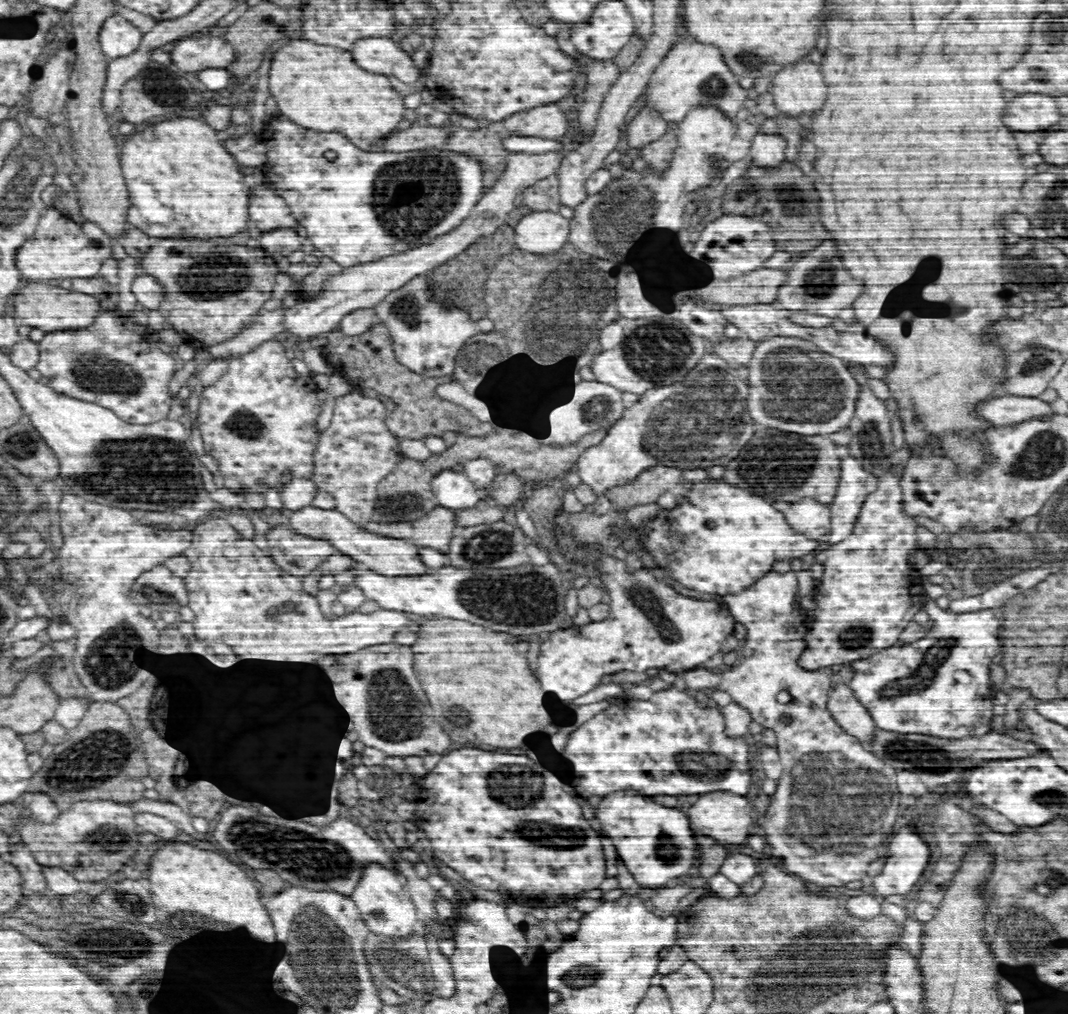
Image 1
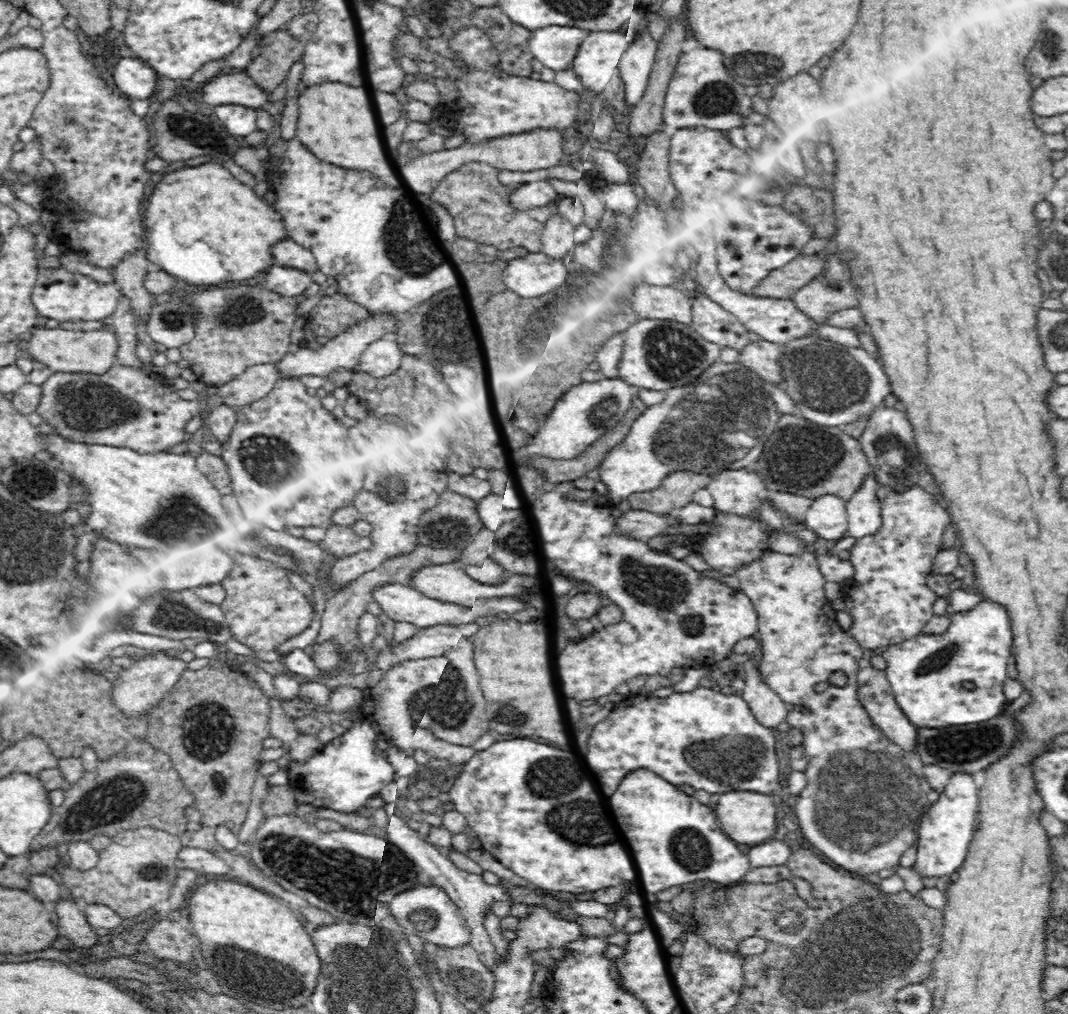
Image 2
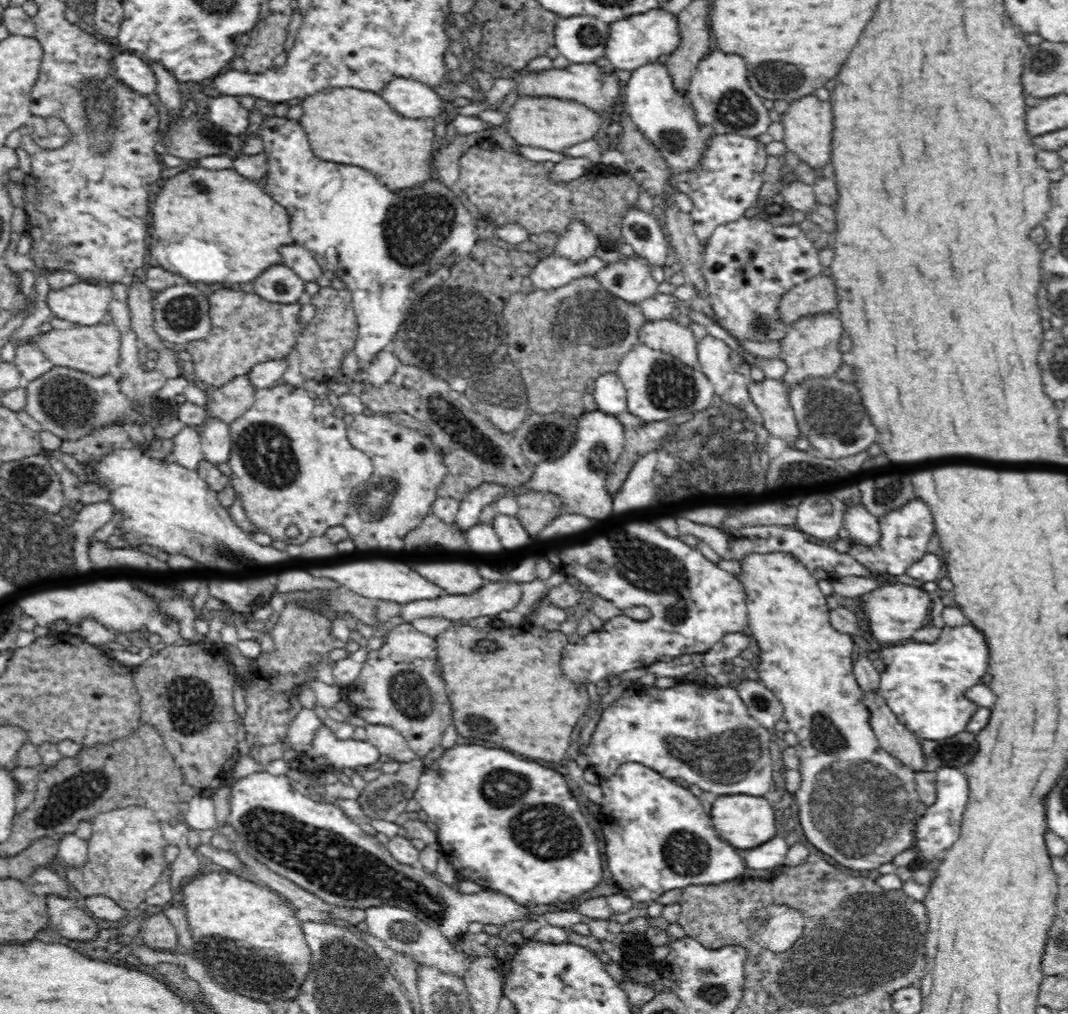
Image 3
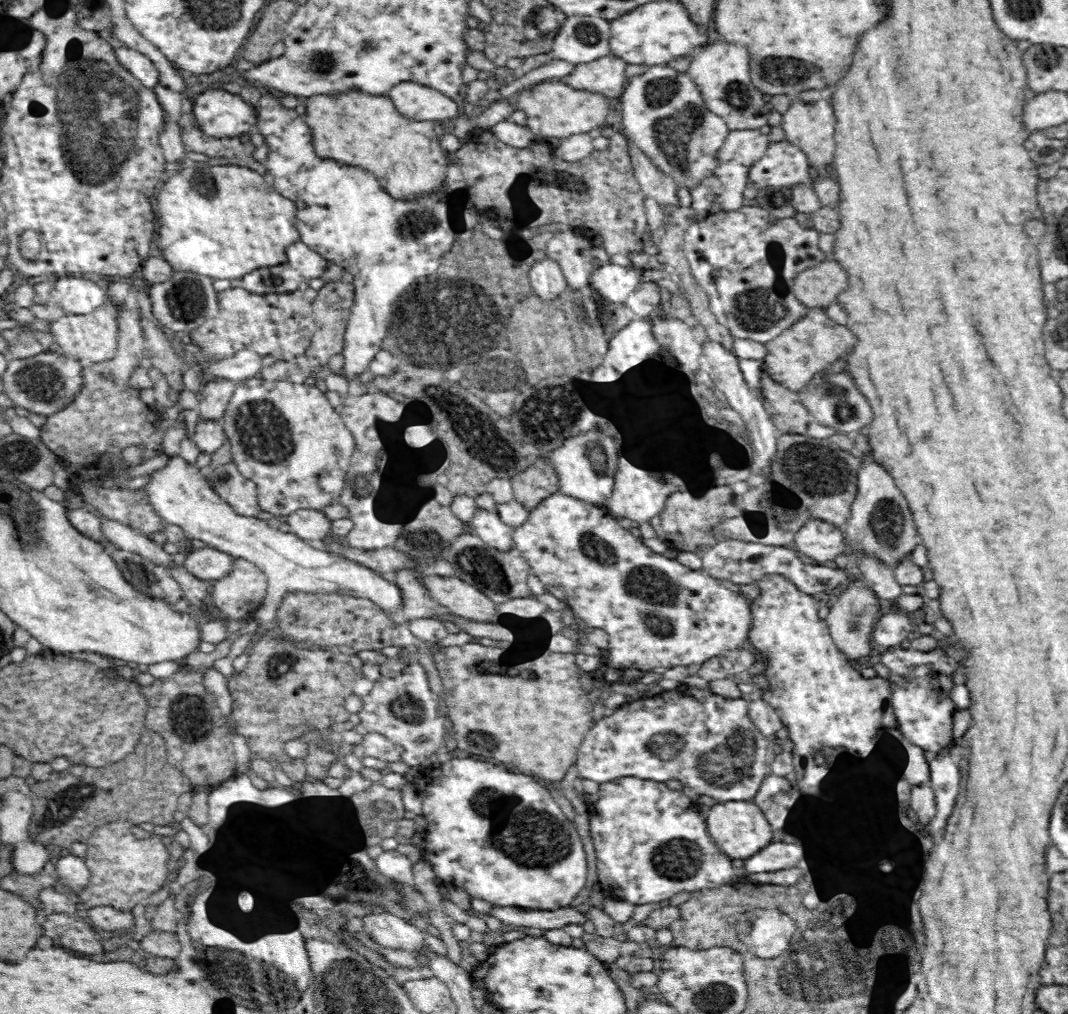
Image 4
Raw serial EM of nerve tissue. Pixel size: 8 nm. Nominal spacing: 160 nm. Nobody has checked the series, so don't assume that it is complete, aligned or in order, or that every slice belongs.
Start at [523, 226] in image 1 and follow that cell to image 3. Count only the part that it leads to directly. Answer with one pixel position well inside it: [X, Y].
[551, 274]

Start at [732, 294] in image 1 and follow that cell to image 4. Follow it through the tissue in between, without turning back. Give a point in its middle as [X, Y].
[820, 286]

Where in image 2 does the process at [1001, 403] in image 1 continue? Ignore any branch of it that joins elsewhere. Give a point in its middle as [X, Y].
[1067, 402]

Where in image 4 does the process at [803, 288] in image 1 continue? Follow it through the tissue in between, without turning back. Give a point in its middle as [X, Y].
[794, 358]

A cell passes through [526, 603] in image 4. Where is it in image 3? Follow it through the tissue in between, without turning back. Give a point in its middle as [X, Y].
[493, 598]

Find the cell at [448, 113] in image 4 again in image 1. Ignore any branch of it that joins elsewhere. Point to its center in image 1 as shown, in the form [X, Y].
[379, 55]

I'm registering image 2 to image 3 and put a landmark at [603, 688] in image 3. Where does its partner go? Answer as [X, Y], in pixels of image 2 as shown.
[601, 694]

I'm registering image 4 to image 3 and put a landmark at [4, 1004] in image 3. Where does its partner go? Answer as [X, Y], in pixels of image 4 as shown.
[5, 1010]

